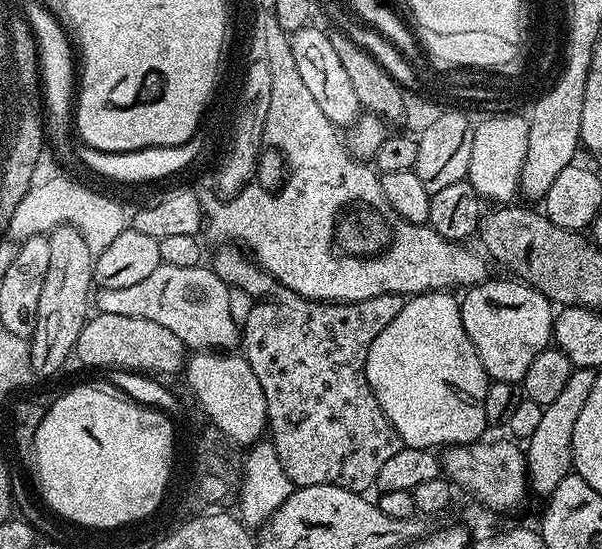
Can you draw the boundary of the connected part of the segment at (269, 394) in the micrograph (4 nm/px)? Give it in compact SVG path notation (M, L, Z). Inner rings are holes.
M222 244L217 249L214 259L209 259L208 265L210 269L214 270L216 276L220 276L220 280L224 280L227 286L235 290L248 292L248 296L252 296L254 301L252 312L248 312L248 320L240 330L240 350L248 360L252 372L256 372L256 380L260 380L260 388L264 388L268 438L276 448L276 456L280 456L280 468L284 468L288 480L295 487L311 486L312 484L332 484L336 488L344 488L357 494L366 492L369 486L373 487L377 483L380 476L380 467L390 457L396 456L396 452L400 452L404 445L402 438L396 432L396 428L388 420L388 416L384 416L384 412L368 384L368 376L366 375L368 348L372 348L372 340L376 340L376 336L380 336L380 332L384 332L384 328L388 328L388 324L392 324L392 320L396 320L396 315L399 314L404 301L403 295L385 294L384 296L372 296L372 300L360 300L359 302L313 302L312 299L300 296L296 292L292 292L292 288L277 282L269 272L263 270L254 261L249 253L243 252L237 245Z

